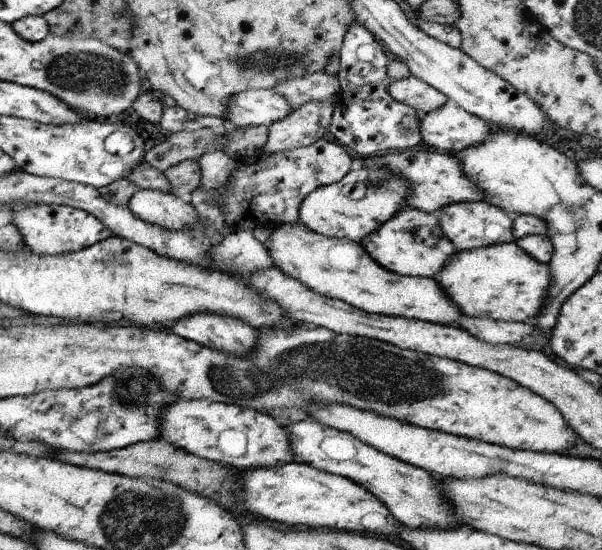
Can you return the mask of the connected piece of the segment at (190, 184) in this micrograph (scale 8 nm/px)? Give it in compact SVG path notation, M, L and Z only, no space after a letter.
M184 160L169 167L163 174L176 197L190 202L192 192L201 185L201 167L198 160Z

